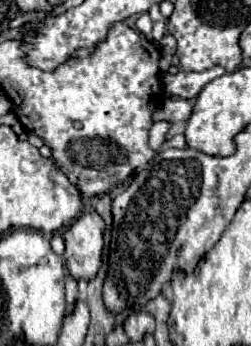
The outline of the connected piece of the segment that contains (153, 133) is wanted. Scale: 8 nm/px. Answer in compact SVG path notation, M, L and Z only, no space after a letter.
M157 121L157 123L151 127L151 131L149 131L149 145L151 145L155 151L159 151L159 149L163 147L165 135L167 135L167 131L169 131L171 127L173 127L171 121Z

